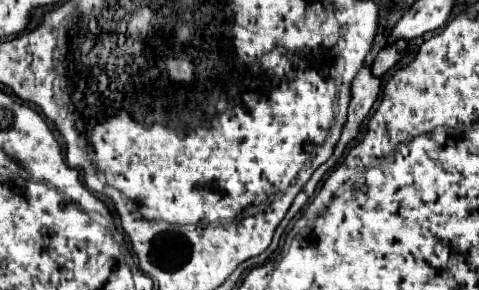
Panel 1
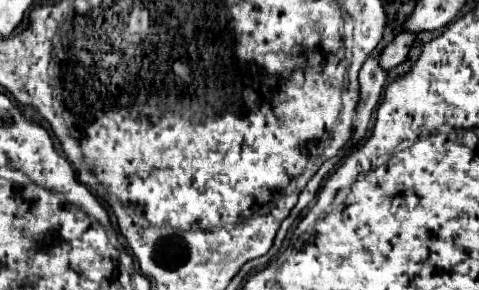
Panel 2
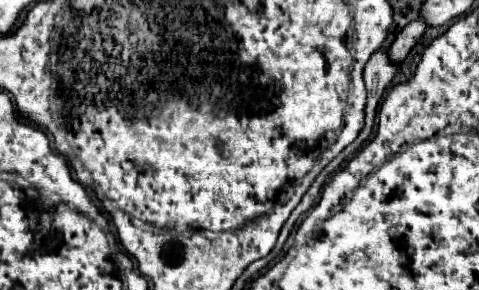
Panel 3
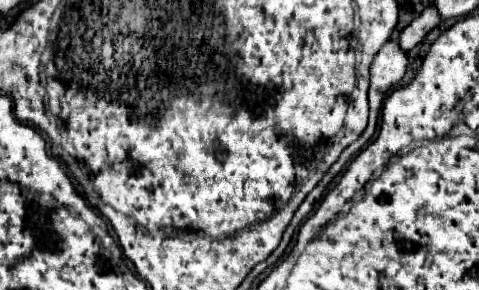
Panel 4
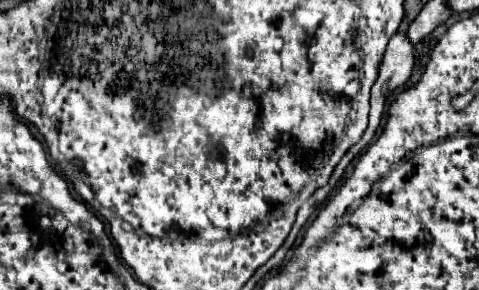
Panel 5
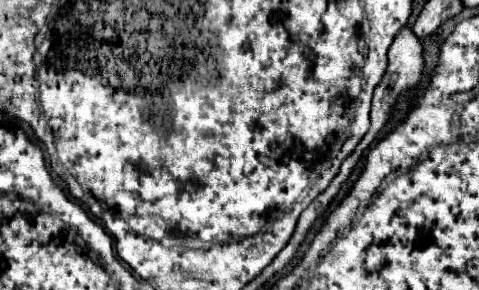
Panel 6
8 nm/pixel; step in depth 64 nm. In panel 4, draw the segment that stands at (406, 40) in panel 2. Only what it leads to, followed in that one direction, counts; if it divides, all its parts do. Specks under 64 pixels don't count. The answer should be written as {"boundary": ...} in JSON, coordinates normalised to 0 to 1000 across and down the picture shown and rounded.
{"boundary":[[[889,28],[873,62],[864,62],[843,103],[839,103],[839,117],[835,117],[835,131],[831,131],[831,159],[843,172],[843,179],[852,179],[856,166],[864,166],[906,90],[914,90],[919,83],[919,55],[914,55],[914,41],[910,41],[910,28]]]}

